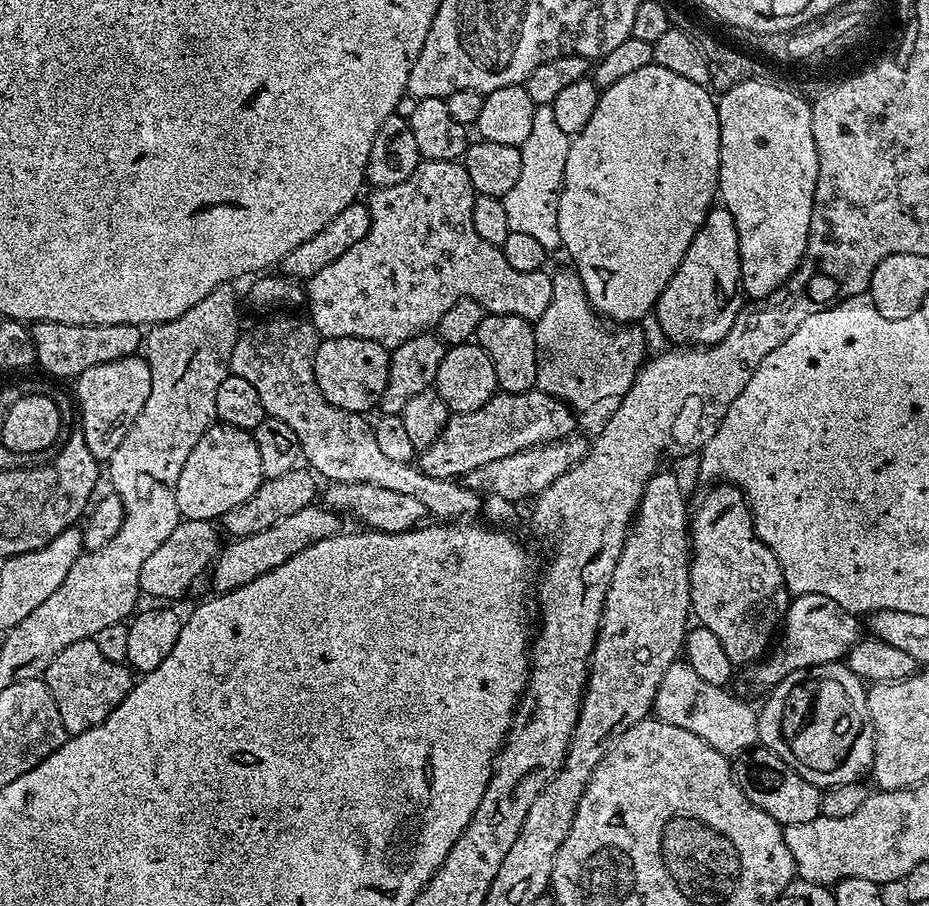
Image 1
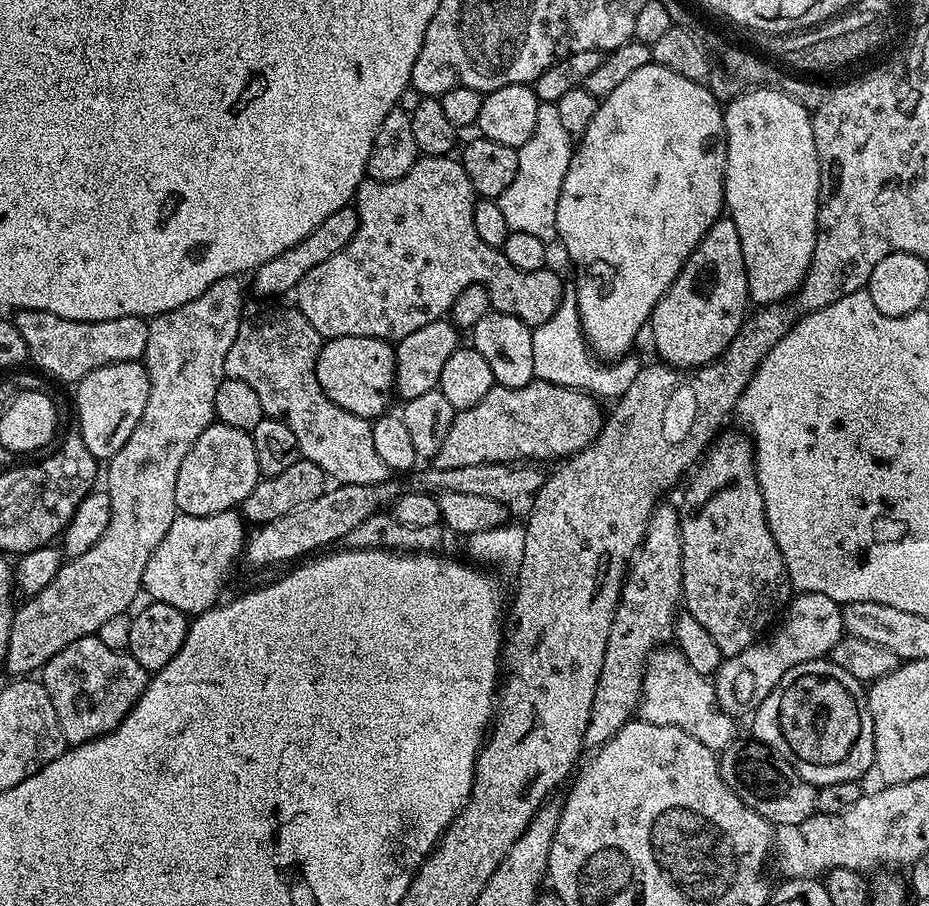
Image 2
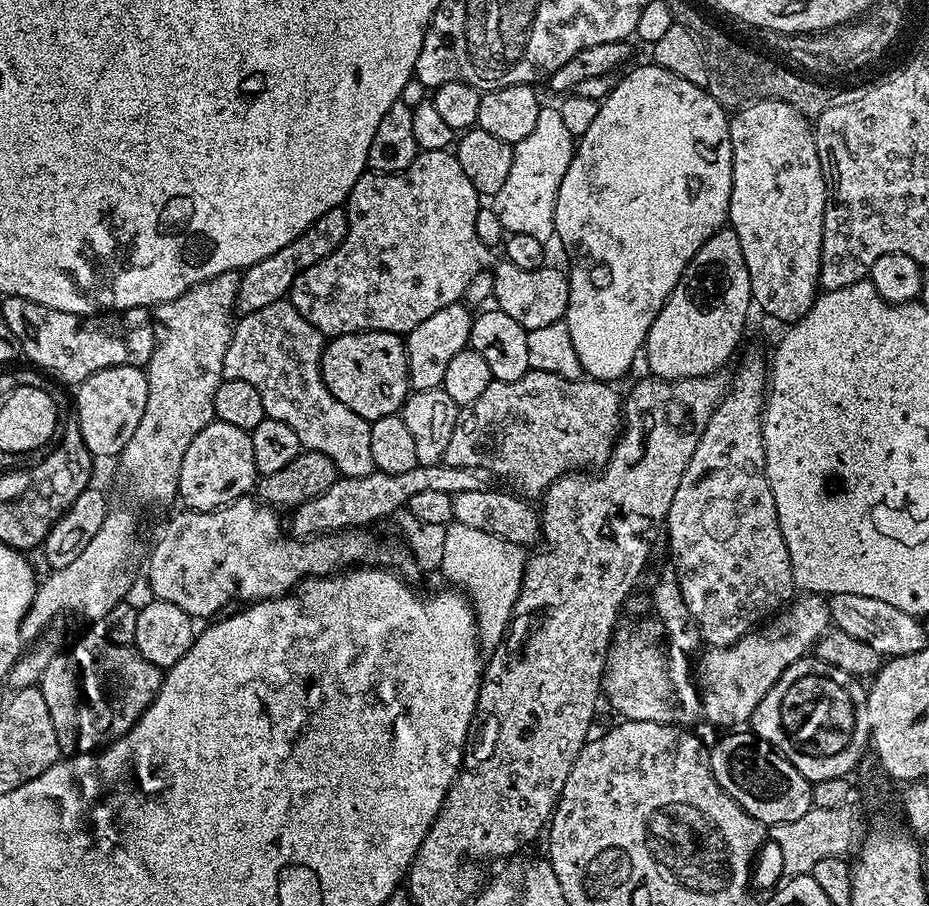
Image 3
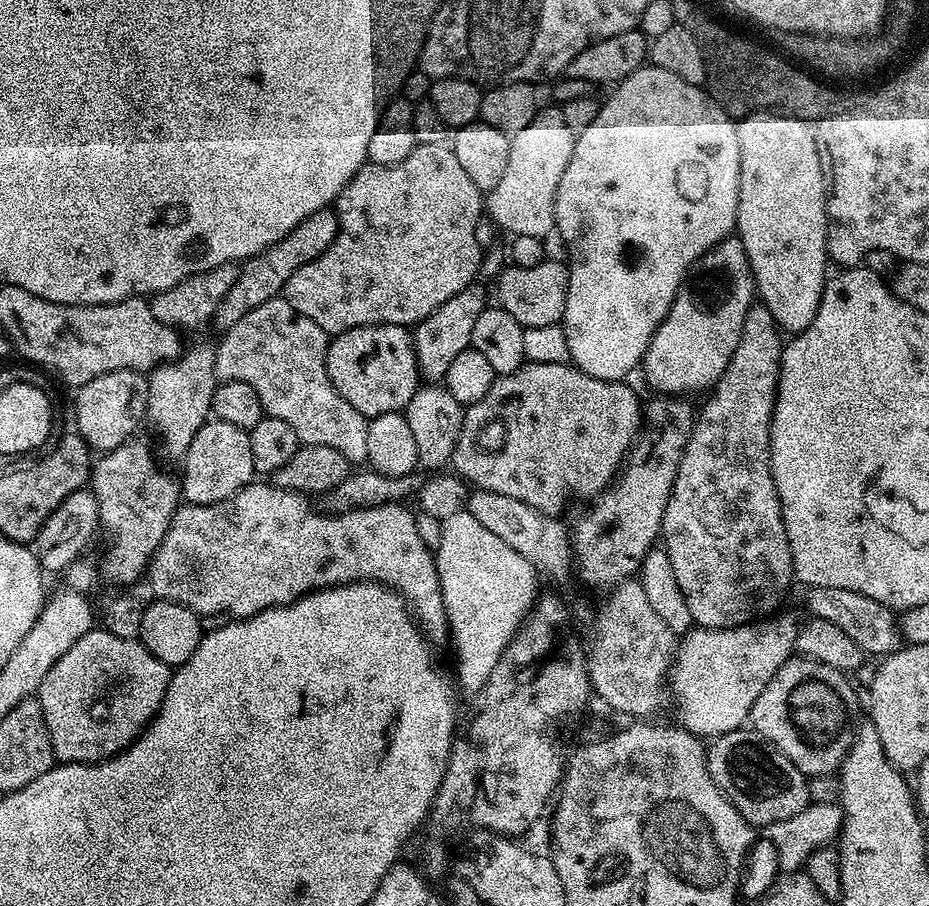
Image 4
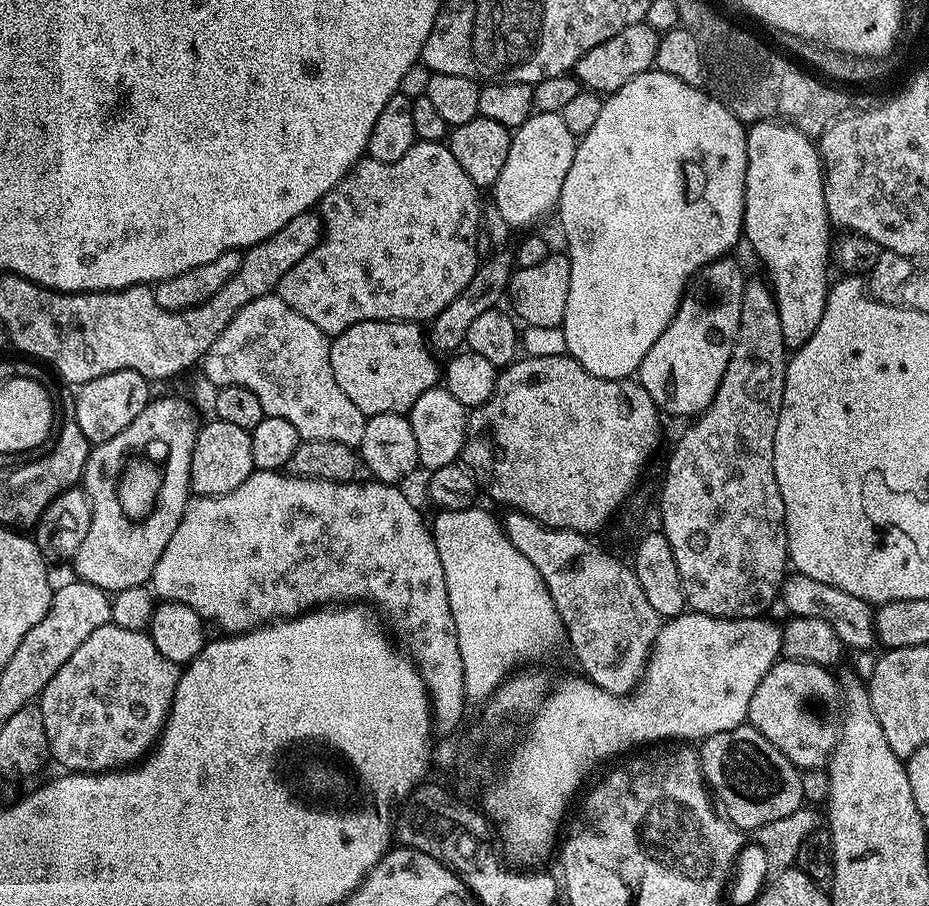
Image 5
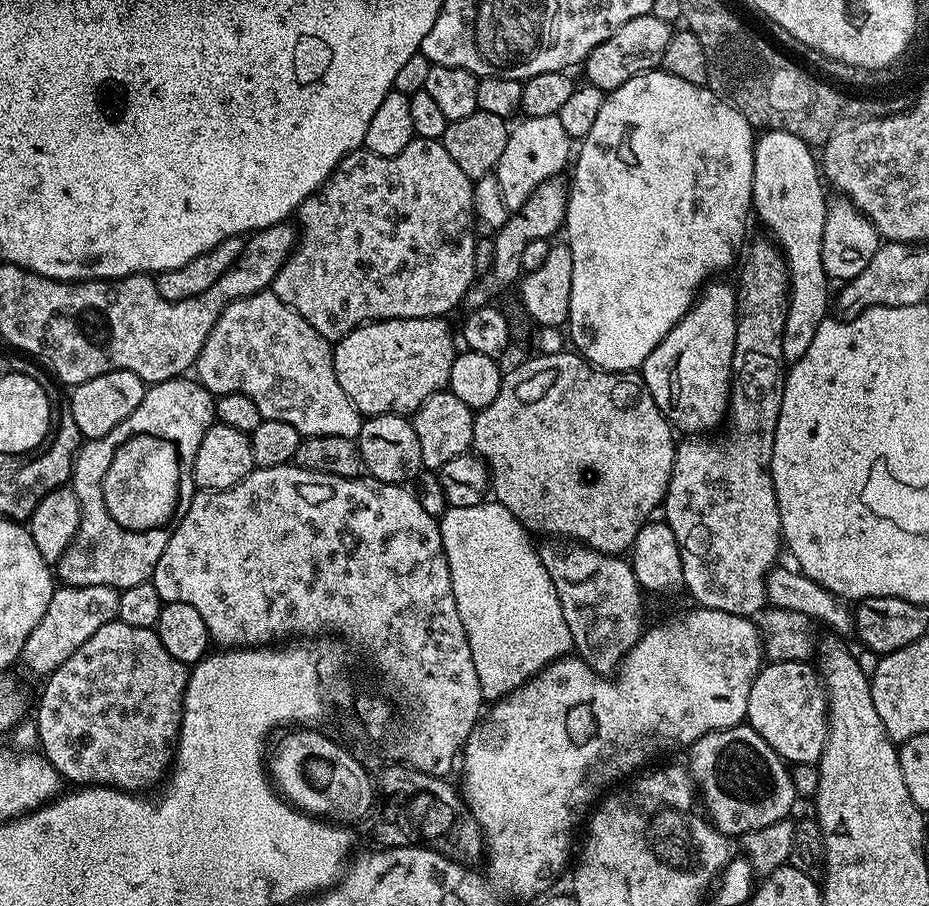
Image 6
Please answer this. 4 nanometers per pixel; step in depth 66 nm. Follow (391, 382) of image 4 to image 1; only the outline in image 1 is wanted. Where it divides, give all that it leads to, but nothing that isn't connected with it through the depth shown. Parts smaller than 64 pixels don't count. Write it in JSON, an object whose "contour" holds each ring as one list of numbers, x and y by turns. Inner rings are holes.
{"contour":[[324,338,316,345,314,354,314,378,318,382,318,390,322,390,322,398,342,410,367,413,367,408,377,407,381,393,388,384,389,349,383,348,378,342,366,338]]}

